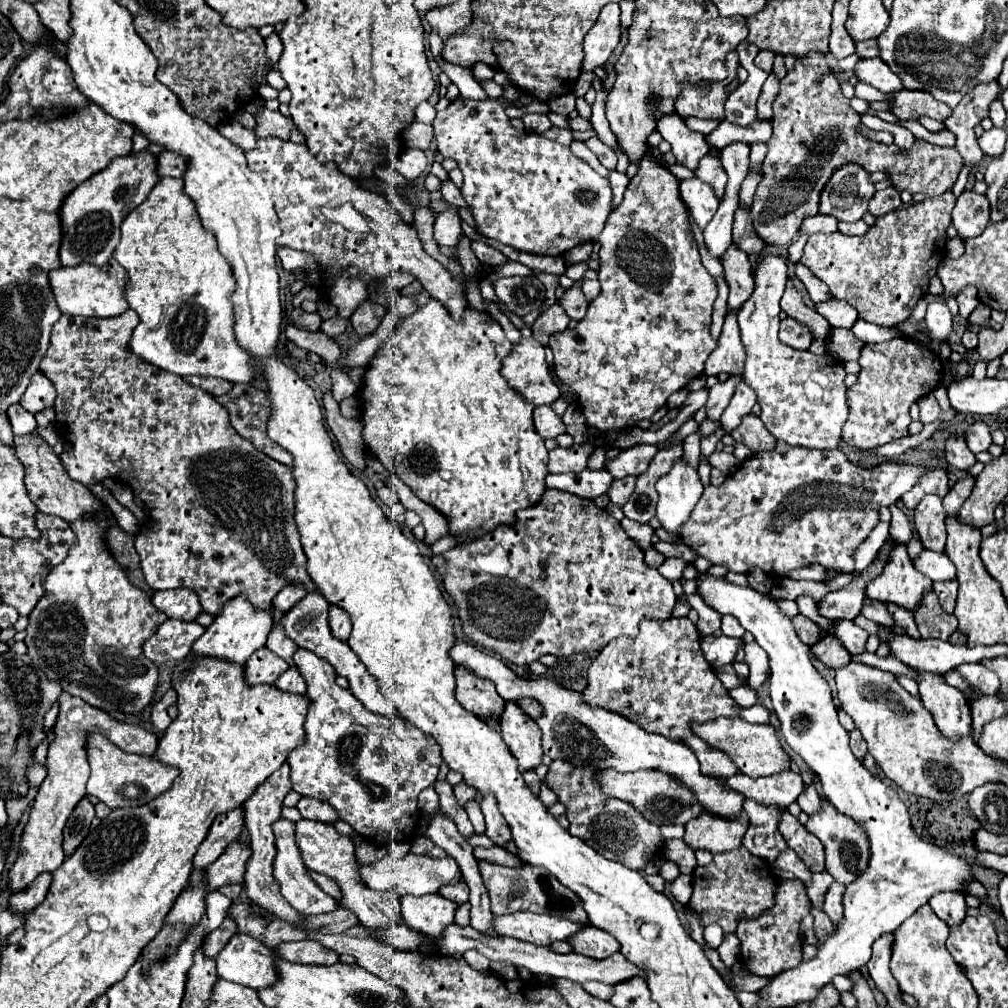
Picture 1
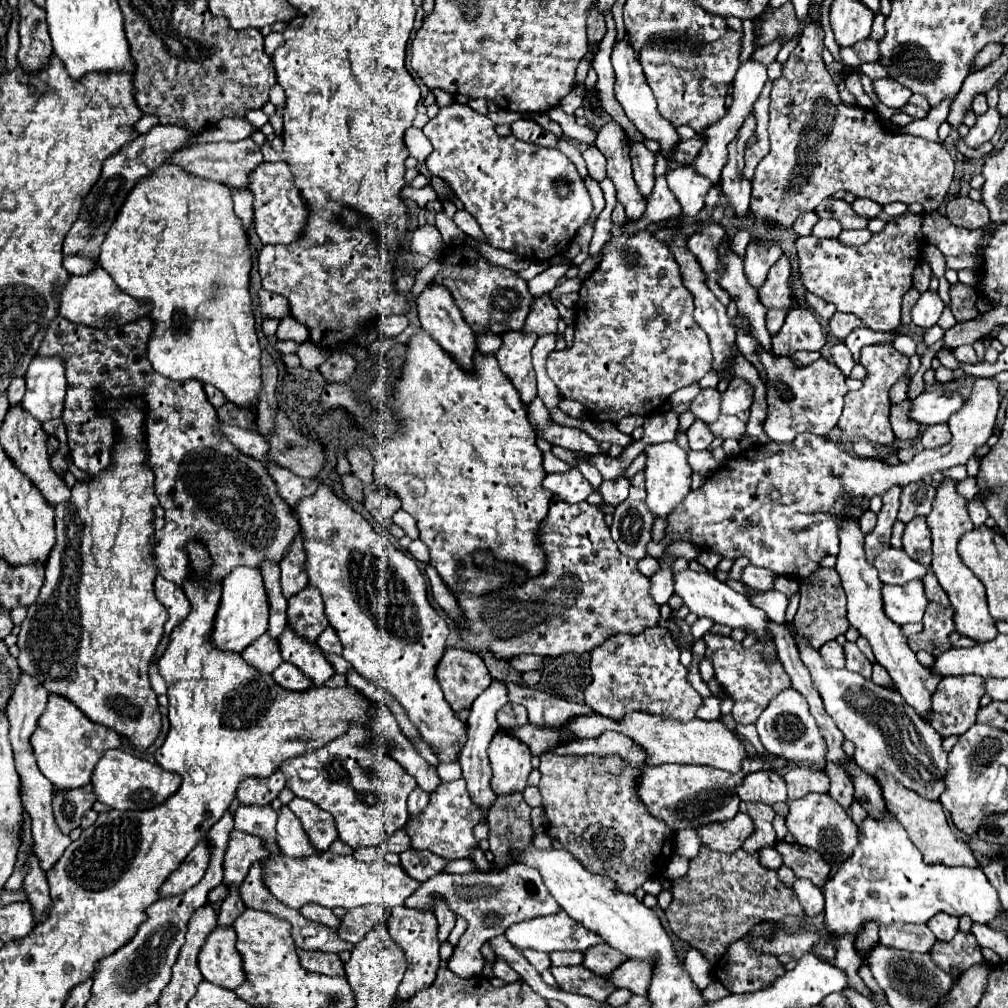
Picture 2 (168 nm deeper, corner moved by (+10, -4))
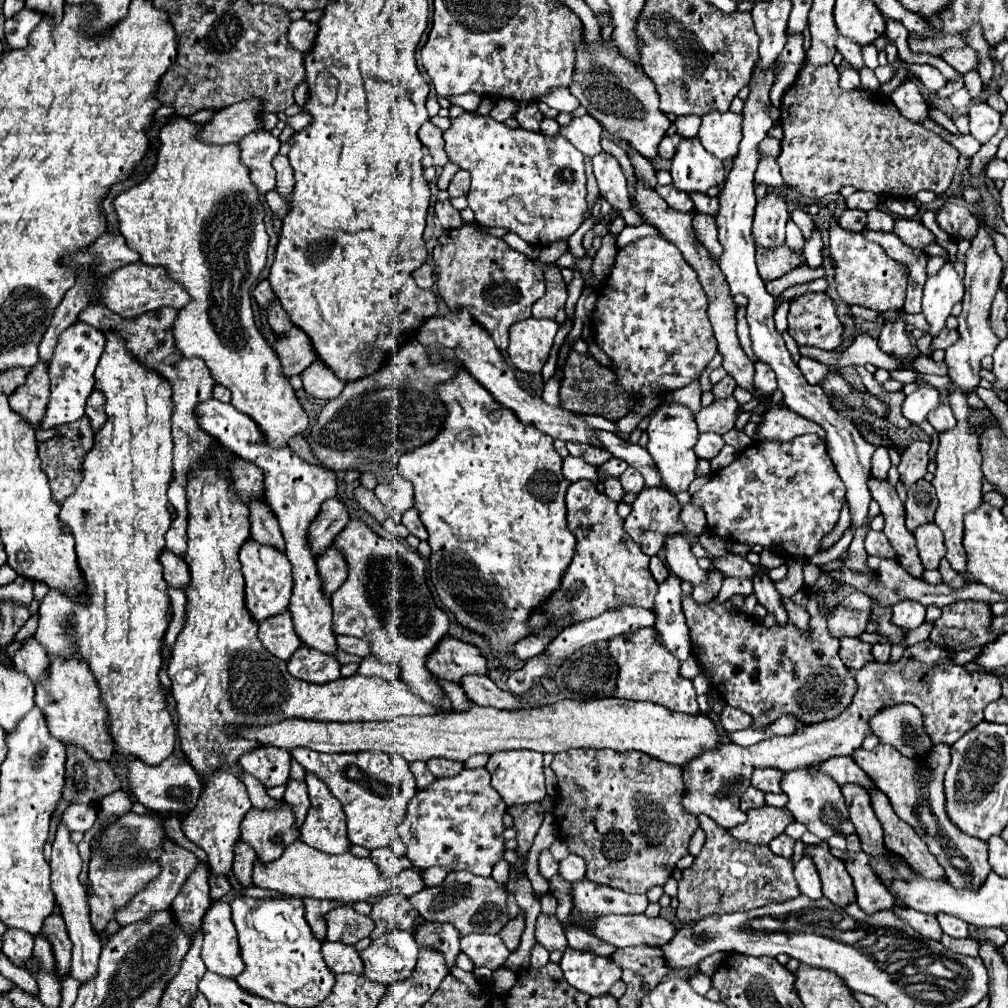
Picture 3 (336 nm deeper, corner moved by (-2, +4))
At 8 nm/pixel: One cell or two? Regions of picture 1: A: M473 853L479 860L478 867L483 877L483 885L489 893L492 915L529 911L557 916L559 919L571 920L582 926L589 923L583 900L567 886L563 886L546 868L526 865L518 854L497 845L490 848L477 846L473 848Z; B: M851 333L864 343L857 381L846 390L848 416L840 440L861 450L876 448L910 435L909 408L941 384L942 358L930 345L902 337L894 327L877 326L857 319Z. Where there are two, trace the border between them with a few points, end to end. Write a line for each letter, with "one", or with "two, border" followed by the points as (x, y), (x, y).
A: two, border (479, 860), (486, 859), (508, 867), (525, 865)
B: two, border (900, 336), (882, 341), (864, 344)

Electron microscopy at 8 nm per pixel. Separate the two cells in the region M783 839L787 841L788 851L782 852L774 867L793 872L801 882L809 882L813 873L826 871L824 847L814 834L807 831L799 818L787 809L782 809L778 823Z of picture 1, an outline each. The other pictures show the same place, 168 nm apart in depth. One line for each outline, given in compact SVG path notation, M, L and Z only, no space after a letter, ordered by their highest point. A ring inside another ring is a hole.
M782 809L778 823L783 839L787 841L788 849L799 855L812 873L826 871L824 847L814 834L807 831L799 818L787 809Z
M788 849L788 851L782 852L778 860L775 860L773 865L782 871L793 872L797 876L798 880L801 882L809 882L811 880L813 873L809 869L803 860L799 859L799 855L796 855L794 851Z

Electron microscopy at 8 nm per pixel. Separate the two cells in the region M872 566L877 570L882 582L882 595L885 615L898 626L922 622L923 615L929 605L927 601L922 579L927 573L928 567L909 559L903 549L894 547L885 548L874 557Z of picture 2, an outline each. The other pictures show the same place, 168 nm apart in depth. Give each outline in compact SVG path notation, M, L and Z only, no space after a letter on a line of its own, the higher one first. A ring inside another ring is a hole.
M885 548L874 557L872 566L877 570L882 583L904 585L911 581L922 580L928 567L909 559L903 549Z
M922 580L904 585L882 583L882 595L885 615L898 626L922 622L929 605Z

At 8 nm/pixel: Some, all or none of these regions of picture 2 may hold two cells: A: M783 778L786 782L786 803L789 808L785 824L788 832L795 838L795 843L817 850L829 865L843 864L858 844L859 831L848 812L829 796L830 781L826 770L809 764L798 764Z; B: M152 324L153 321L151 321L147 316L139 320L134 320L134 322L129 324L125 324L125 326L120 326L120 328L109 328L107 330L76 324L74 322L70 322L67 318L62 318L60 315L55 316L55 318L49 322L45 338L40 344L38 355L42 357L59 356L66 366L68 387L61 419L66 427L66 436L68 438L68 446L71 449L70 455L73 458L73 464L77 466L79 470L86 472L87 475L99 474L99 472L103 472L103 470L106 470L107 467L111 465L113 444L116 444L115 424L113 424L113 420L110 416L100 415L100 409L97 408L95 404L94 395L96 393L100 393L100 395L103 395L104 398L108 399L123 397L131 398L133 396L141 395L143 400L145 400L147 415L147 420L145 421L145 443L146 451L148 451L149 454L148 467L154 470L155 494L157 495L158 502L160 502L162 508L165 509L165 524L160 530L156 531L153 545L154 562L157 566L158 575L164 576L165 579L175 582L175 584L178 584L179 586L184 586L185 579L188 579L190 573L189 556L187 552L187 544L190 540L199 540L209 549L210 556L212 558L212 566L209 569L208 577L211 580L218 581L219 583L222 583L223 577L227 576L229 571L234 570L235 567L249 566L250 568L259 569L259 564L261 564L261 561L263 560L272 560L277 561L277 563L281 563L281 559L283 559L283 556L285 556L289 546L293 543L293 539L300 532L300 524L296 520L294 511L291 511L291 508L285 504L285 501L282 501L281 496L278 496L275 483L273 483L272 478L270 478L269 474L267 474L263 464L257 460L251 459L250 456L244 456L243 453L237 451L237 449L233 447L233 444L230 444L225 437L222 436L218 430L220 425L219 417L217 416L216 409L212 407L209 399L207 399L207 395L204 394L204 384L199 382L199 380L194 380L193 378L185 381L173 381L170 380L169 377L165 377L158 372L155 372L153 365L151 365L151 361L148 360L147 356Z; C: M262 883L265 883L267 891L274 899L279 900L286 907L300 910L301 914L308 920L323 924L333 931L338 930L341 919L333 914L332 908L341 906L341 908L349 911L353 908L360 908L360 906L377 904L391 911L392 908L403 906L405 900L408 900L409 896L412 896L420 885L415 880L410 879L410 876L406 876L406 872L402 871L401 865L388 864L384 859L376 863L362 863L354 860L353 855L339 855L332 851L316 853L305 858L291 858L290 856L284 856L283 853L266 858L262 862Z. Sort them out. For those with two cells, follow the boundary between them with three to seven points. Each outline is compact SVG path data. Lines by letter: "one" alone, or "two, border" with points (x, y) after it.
A: two, border (827, 793), (809, 792), (800, 797), (788, 799)
B: one
C: two, border (299, 909), (306, 903), (316, 903), (330, 909)

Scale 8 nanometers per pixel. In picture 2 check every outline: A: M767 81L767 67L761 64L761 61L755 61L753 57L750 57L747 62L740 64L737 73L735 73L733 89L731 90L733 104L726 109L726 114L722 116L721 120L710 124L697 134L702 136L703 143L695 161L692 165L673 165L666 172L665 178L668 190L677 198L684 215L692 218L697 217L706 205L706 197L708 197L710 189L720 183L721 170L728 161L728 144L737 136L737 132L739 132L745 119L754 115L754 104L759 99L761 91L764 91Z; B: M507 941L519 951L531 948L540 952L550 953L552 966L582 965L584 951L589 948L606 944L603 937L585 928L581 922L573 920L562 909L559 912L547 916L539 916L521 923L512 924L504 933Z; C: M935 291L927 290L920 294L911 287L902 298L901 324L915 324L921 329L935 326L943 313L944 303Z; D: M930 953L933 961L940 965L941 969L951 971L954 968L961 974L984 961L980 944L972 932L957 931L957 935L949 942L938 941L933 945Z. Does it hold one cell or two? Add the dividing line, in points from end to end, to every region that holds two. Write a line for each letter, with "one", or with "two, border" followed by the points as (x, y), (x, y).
A: two, border (692, 165), (696, 171), (707, 177), (714, 184)
B: two, border (549, 952), (556, 950), (578, 950), (583, 952)
C: two, border (921, 294), (909, 312), (912, 322)
D: one

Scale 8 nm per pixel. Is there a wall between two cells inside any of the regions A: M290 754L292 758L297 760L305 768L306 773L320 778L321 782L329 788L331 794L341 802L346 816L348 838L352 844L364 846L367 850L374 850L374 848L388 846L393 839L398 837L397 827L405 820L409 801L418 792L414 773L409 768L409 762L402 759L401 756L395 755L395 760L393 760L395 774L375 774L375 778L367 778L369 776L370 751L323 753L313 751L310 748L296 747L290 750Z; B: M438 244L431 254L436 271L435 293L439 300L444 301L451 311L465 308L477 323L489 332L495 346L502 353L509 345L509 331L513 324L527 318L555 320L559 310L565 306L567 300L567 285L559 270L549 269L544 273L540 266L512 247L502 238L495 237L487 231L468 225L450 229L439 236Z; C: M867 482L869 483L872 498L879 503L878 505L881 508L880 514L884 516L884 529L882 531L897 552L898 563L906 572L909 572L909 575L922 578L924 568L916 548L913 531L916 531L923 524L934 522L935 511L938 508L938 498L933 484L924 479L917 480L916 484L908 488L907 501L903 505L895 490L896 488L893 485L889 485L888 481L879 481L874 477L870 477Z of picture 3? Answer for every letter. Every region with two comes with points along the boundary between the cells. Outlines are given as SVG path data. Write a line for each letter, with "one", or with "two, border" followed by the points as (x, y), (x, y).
A: one
B: two, border (544, 273), (545, 291), (532, 304), (532, 316)
C: two, border (904, 505), (905, 526), (912, 532)

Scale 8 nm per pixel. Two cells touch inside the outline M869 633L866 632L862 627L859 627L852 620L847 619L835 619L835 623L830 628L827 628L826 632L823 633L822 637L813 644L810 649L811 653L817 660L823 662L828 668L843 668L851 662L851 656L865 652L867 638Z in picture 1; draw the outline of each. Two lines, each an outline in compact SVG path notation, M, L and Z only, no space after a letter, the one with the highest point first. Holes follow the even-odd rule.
M835 619L833 626L827 628L824 633L835 636L835 639L852 655L859 655L859 653L866 651L865 643L870 636L866 630L859 627L854 621L847 619Z
M823 633L822 637L810 649L813 656L828 668L843 668L852 661L852 654L835 639L835 636L830 634Z

